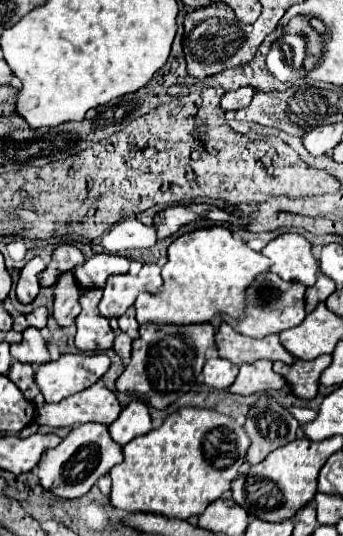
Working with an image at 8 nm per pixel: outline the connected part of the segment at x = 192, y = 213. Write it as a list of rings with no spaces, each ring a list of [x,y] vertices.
[[[194,202],[188,206],[178,204],[178,206],[170,206],[170,208],[166,208],[154,216],[156,236],[158,236],[158,240],[164,240],[164,238],[172,236],[182,224],[190,224],[190,222],[196,222],[200,218],[208,218],[216,224],[222,224],[222,222],[244,224],[244,220],[230,216],[228,212],[224,212],[212,204],[204,204],[204,202]]]

